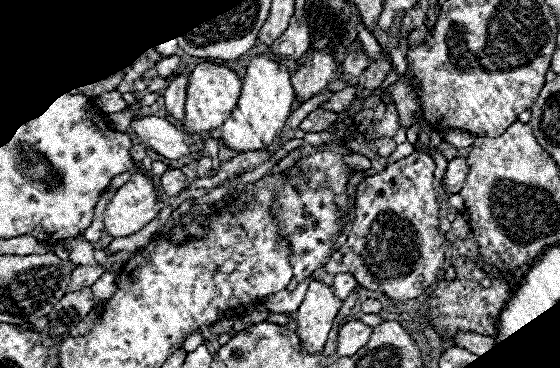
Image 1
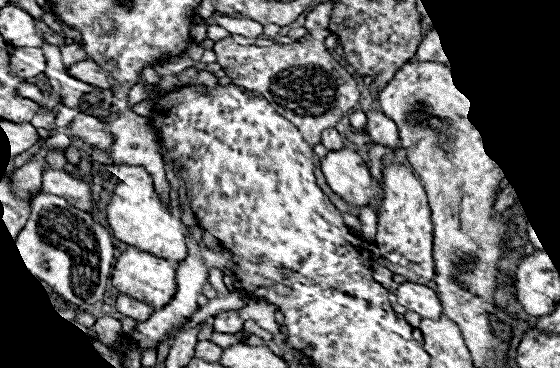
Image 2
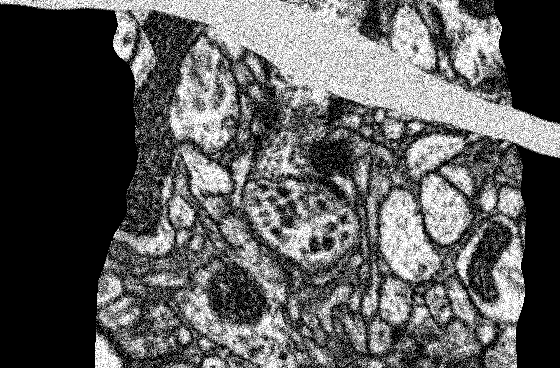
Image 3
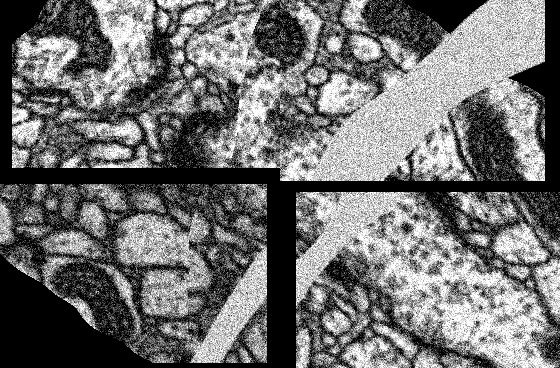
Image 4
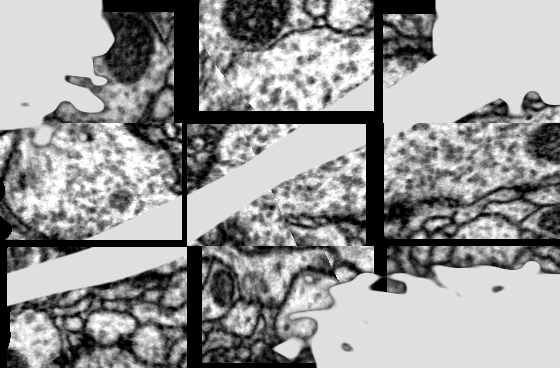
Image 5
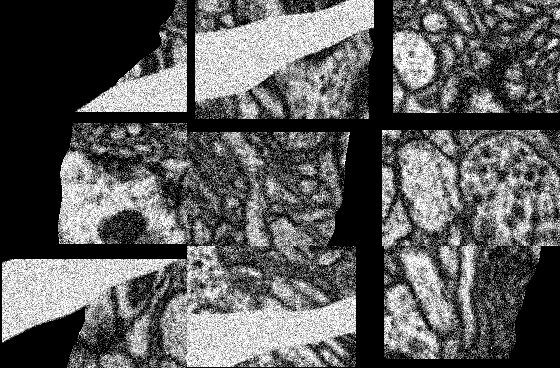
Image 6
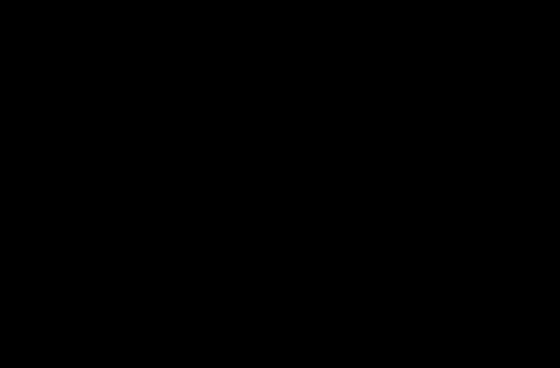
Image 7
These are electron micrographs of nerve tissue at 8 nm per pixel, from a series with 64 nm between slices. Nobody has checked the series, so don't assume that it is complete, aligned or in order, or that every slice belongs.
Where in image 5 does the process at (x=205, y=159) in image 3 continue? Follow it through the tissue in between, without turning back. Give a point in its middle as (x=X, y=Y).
(x=349, y=9)

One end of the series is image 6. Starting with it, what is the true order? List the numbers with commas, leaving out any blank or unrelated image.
6, 3, 1, 4, 2, 5

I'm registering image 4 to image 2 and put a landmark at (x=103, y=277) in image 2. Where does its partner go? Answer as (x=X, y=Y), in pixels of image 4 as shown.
(x=130, y=312)

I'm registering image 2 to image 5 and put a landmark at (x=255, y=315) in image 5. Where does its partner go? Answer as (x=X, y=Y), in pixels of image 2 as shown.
(x=87, y=140)

